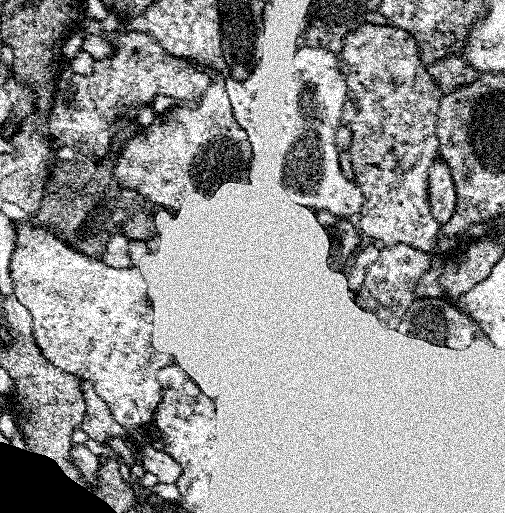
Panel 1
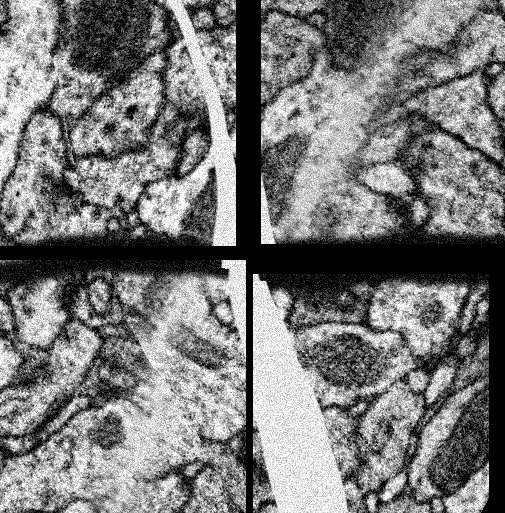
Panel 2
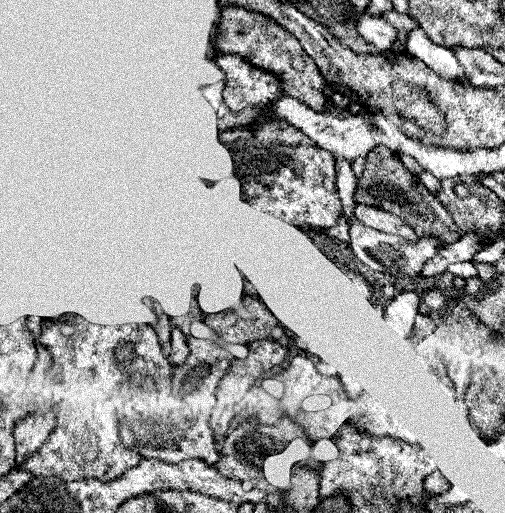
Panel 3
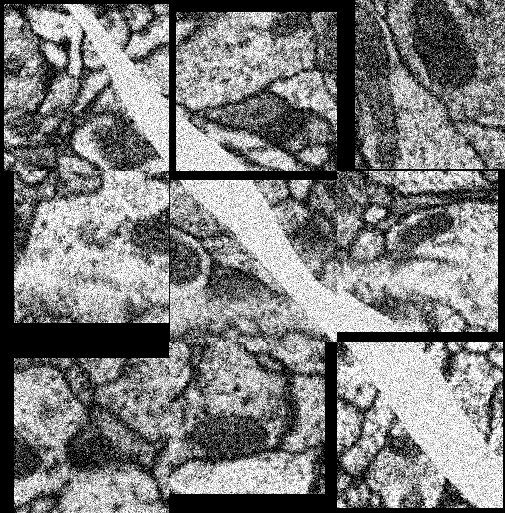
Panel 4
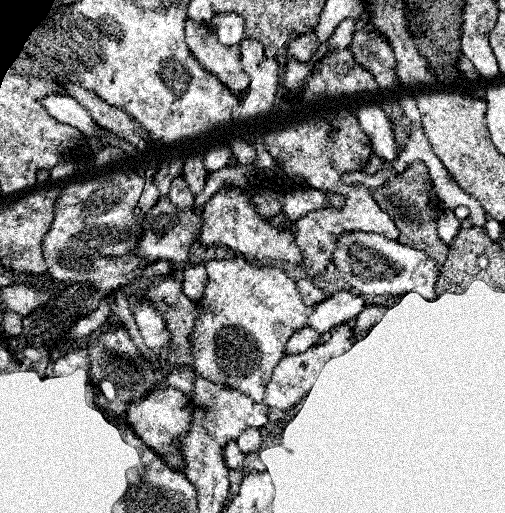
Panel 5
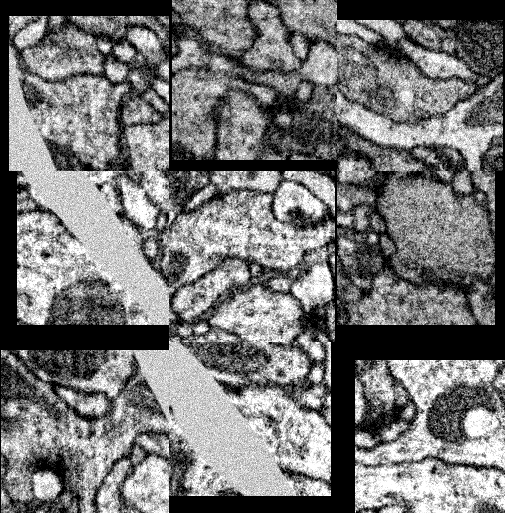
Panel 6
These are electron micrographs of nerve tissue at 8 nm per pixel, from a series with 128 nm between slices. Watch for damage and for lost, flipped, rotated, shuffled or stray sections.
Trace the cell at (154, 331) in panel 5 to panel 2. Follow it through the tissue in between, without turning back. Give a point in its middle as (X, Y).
(30, 52)

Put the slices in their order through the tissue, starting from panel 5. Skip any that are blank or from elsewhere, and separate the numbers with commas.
5, 3, 6, 1, 2, 4

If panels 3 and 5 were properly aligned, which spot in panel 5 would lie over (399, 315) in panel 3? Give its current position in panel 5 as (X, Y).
(323, 312)

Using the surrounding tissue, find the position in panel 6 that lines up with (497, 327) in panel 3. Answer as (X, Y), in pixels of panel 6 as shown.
(381, 299)

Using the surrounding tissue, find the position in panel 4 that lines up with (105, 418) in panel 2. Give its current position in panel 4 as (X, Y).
(431, 233)

